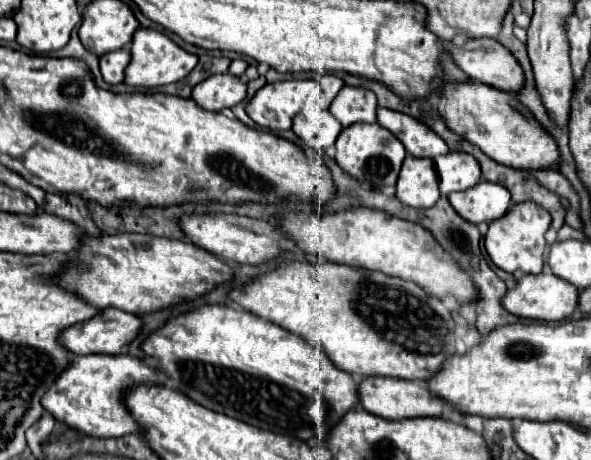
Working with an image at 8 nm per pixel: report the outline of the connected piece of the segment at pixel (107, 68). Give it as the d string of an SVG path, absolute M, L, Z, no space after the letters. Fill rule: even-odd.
M126 49L108 53L100 59L100 69L104 75L104 81L110 85L118 85L124 81L124 69L130 63L130 53Z

